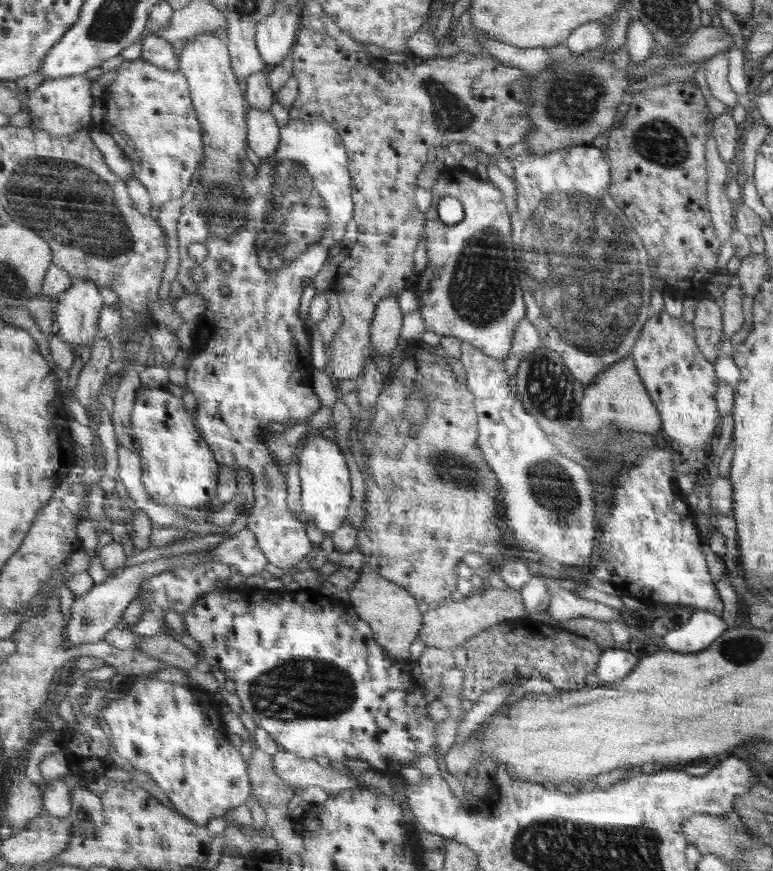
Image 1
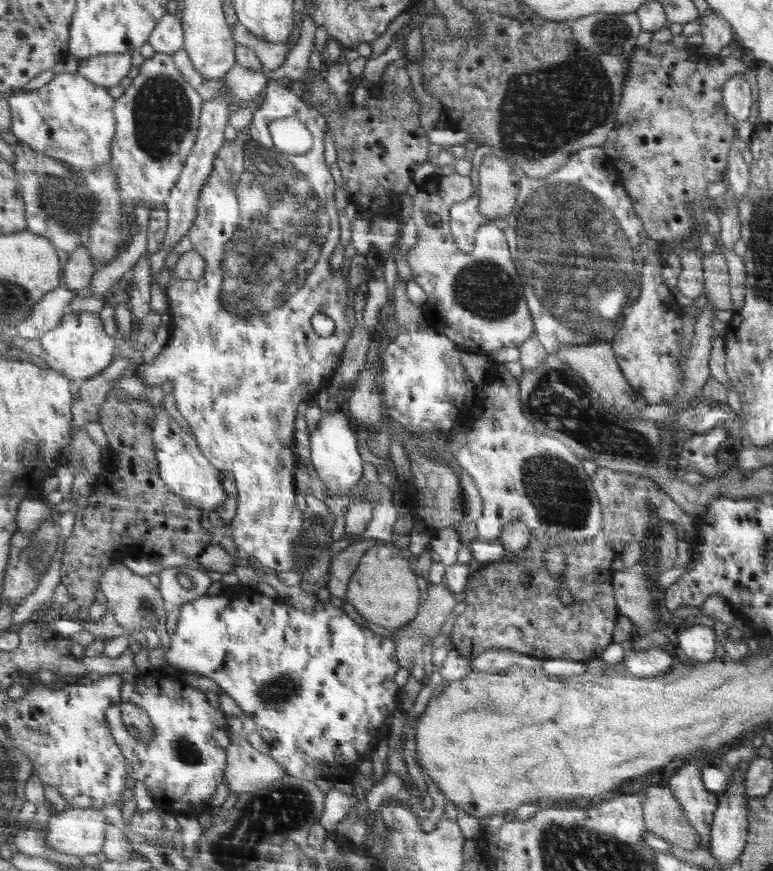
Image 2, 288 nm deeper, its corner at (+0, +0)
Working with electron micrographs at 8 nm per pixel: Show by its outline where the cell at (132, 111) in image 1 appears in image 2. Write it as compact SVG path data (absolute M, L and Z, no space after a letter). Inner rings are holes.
M155 54L153 58L145 58L139 68L139 76L125 90L121 98L115 102L117 116L117 136L113 138L113 172L117 172L117 180L121 182L121 196L127 204L127 210L135 212L137 206L149 204L155 208L165 208L173 188L179 184L181 172L187 166L193 148L197 146L197 138L201 132L201 112L205 106L205 98L189 84L181 68L177 66L171 54Z

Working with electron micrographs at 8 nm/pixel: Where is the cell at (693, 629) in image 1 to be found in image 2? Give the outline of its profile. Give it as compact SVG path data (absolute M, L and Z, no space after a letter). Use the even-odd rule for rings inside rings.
M691 626L677 634L677 654L693 662L709 662L715 658L715 630L707 626Z

